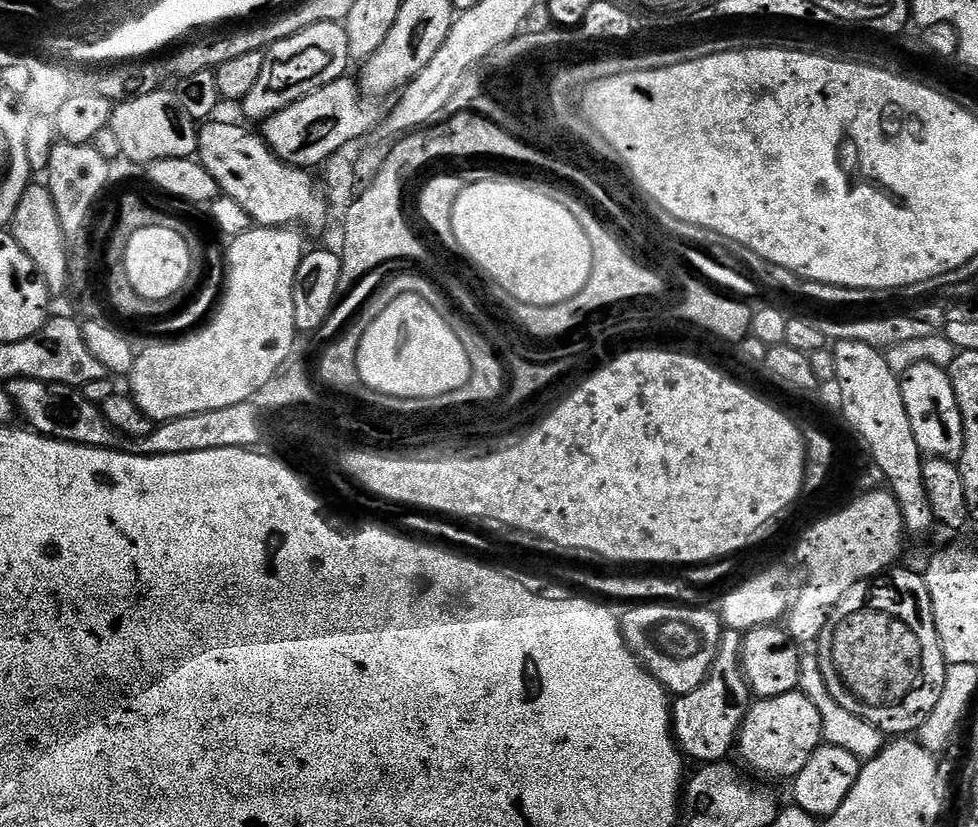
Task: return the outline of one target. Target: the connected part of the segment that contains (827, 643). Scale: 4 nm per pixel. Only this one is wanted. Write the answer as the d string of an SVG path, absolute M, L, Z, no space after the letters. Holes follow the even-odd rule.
M893 566L854 589L855 595L865 595L864 600L868 603L865 608L848 612L849 601L845 599L838 602L838 606L829 614L818 641L822 678L826 678L826 690L830 690L834 702L850 710L850 714L863 716L866 722L878 726L880 732L892 738L904 738L909 734L919 733L922 722L930 718L934 706L938 706L938 698L942 698L942 686L946 686L949 666L938 638L930 590L924 577L919 571L911 572L908 568L900 567ZM860 640L864 640L868 647L868 657L861 664ZM860 684L864 684L865 697L860 696Z

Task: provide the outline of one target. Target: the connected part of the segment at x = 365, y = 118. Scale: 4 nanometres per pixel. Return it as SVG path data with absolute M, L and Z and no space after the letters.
M348 79L330 82L263 121L264 141L279 160L285 160L295 168L312 170L315 164L327 164L334 152L345 146L346 142L367 137L375 128L377 131L382 120L382 112L380 116L380 108L376 105L379 103L375 99L365 98L357 81Z

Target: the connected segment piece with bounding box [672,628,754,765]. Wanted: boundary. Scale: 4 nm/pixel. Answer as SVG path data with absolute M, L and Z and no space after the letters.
M724 628L720 633L720 649L716 655L716 661L712 664L708 676L694 690L685 696L675 697L672 704L672 735L683 755L689 761L700 760L701 765L715 764L723 761L728 751L735 749L738 744L740 727L744 725L744 719L748 713L754 697L748 690L748 683L744 677L744 670L740 667L740 646L742 643L742 634L733 628Z

